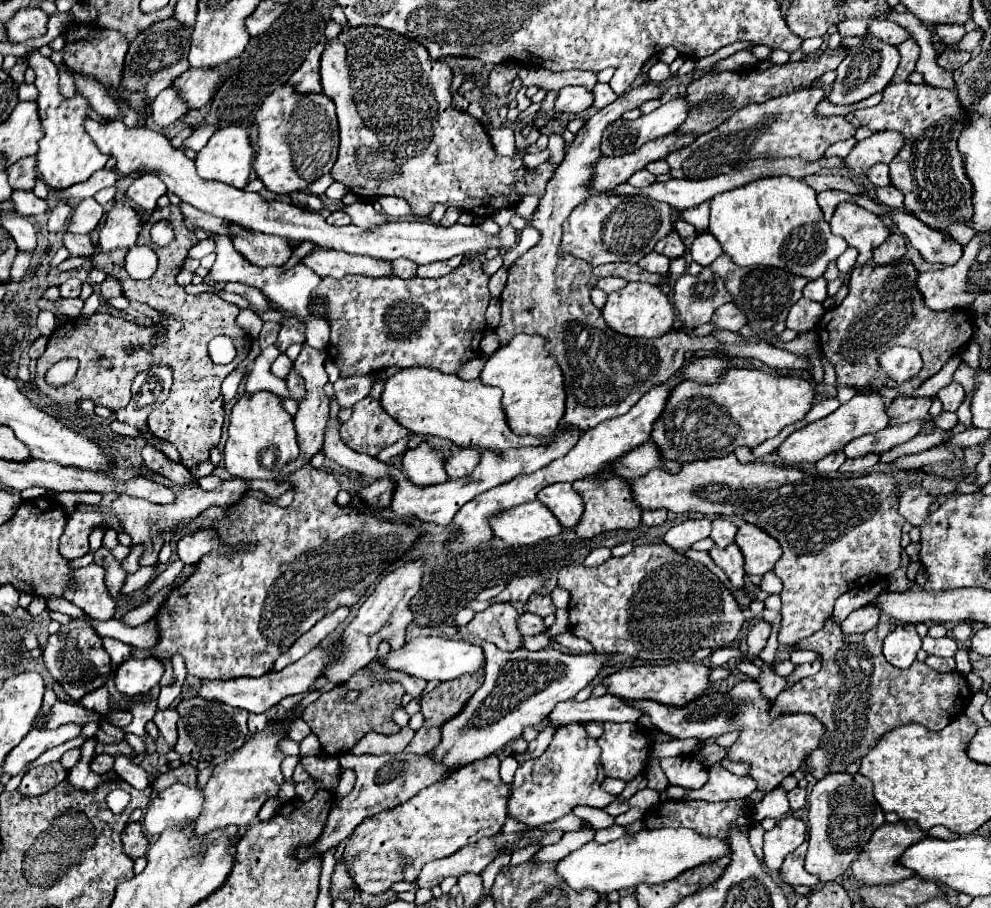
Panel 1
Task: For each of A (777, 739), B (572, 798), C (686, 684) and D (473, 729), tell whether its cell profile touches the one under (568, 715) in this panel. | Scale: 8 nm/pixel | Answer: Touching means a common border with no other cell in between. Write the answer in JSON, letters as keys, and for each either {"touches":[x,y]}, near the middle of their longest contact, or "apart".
{"A":{"touches":[632,706]},"B":{"touches":[570,723]},"C":{"touches":[615,695]},"D":{"touches":[557,704]}}

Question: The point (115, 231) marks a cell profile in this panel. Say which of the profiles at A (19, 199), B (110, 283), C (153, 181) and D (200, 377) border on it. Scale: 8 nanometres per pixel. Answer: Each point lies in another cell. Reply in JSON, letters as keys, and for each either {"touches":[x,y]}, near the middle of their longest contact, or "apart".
{"A":"apart","B":"apart","C":{"touches":[131,203]},"D":{"touches":[114,249]}}

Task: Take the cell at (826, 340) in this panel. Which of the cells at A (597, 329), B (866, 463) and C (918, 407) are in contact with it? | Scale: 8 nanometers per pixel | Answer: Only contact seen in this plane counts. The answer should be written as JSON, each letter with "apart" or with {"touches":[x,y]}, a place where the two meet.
{"A":{"touches":[789,351]},"B":"apart","C":{"touches":[910,396]}}

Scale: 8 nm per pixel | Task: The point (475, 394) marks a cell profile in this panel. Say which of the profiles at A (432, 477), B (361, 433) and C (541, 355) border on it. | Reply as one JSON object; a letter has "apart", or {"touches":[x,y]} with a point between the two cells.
{"A":{"touches":[447,439]},"B":{"touches":[393,418]},"C":{"touches":[505,414]}}

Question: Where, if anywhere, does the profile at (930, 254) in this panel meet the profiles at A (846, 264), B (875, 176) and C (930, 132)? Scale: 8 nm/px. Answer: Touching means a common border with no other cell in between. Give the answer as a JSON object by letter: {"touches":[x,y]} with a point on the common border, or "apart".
{"A":"apart","B":"apart","C":{"touches":[927,224]}}

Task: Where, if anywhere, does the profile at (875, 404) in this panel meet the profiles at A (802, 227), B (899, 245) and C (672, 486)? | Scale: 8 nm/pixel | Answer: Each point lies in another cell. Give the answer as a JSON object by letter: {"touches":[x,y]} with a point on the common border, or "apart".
{"A":"apart","B":"apart","C":{"touches":[789,464]}}

